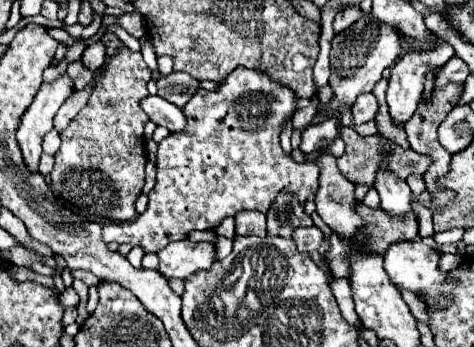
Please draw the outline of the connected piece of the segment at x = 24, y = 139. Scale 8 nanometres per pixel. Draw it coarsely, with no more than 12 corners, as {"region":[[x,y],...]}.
{"region":[[68,74],[42,84],[20,118],[24,166],[38,174],[42,138],[72,94]]}

